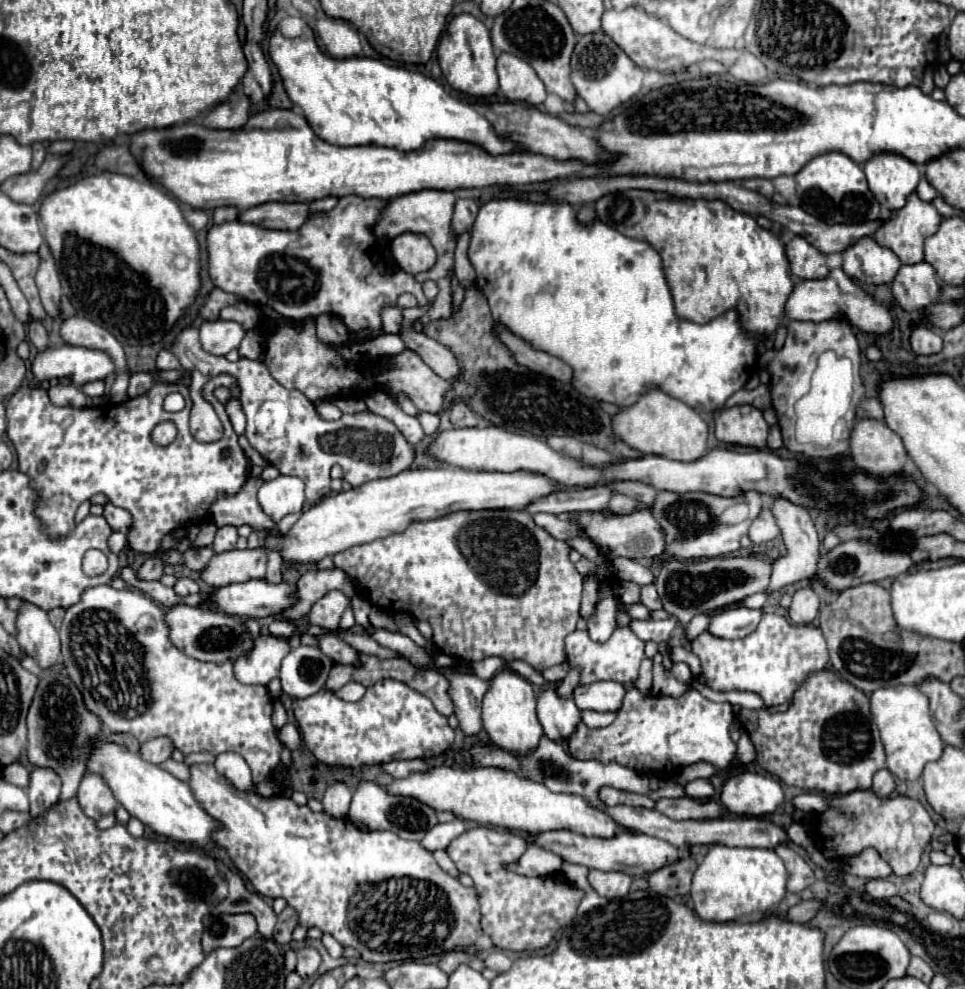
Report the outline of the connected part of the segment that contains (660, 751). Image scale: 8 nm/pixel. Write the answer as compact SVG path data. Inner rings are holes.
M629 689L621 711L609 727L589 729L579 723L577 733L569 737L569 753L577 759L595 759L601 763L621 763L639 773L663 775L663 771L675 771L699 761L711 763L717 773L731 769L743 769L735 765L737 743L730 736L730 725L734 713L729 702L715 702L705 699L697 689L687 691L679 699L671 697L649 697L643 699L637 689Z

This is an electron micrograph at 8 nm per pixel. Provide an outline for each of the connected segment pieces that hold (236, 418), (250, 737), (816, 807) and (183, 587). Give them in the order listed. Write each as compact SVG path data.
M231 399L225 407L227 407L229 419L231 419L231 423L233 423L233 429L237 431L238 435L243 435L243 431L245 431L245 415L243 415L243 411L241 411L241 403L239 403L237 399Z
M111 585L85 589L81 601L65 609L59 629L65 671L81 689L85 705L111 731L131 733L139 743L167 735L185 755L193 751L211 751L215 755L235 751L245 757L253 771L253 781L265 781L279 765L281 741L271 723L271 697L263 685L243 685L233 675L233 661L225 665L209 665L183 655L169 639L163 621L163 609L141 591L119 591Z
M803 793L793 799L793 805L795 809L801 809L805 813L823 813L825 809L829 809L831 803L819 793Z
M179 579L175 585L175 593L179 597L187 597L191 593L199 593L199 585L193 579Z

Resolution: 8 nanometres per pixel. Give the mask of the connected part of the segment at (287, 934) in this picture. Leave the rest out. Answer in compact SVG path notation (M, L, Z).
M287 905L287 907L283 909L283 913L279 915L279 919L277 919L273 939L275 939L277 943L281 943L281 945L289 943L289 941L291 941L291 933L293 933L295 925L297 925L297 911L295 911L293 907L289 907L289 905Z

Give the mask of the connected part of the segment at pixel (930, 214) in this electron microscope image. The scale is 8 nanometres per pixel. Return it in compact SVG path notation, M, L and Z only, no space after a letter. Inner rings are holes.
M911 193L905 207L897 211L889 211L885 217L881 217L881 225L873 235L873 239L879 245L891 249L901 259L901 263L919 263L923 261L923 243L939 229L941 219L943 217L937 213L937 209L931 203L925 203L917 197L917 193Z

